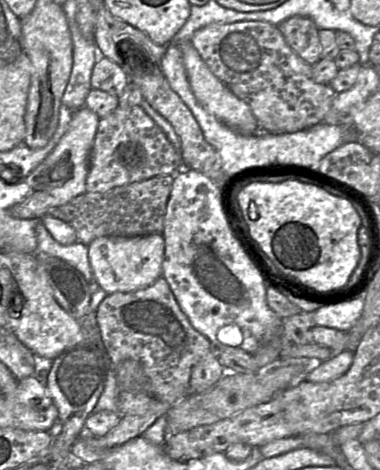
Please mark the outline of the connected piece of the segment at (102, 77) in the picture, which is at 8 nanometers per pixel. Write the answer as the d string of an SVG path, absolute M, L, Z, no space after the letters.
M99 56L91 75L91 88L120 96L129 79L122 69L110 59Z

